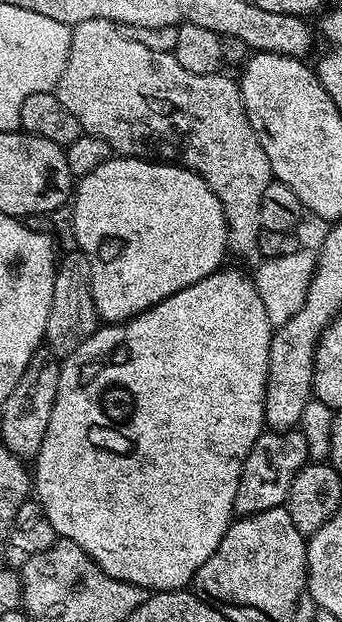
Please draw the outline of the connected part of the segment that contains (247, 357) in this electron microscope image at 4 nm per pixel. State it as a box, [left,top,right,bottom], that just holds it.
[31,267,271,593]

